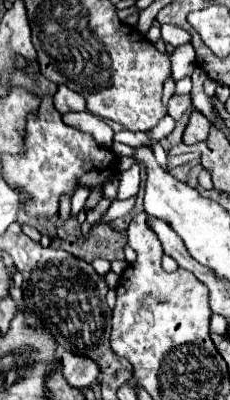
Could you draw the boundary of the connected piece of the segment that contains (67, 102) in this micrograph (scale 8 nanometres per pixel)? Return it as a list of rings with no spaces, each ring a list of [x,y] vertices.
[[[61,85],[55,93],[55,109],[59,109],[59,113],[69,113],[69,111],[85,111],[85,101],[83,95],[71,91],[69,87]]]

